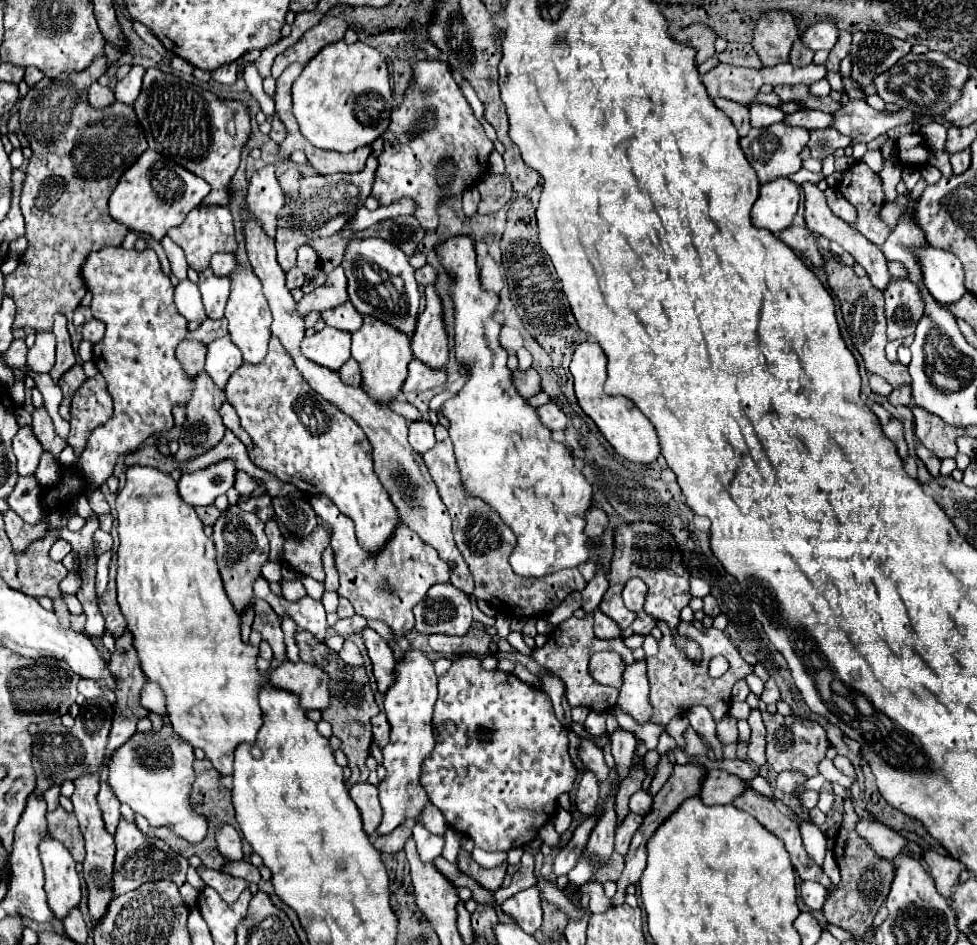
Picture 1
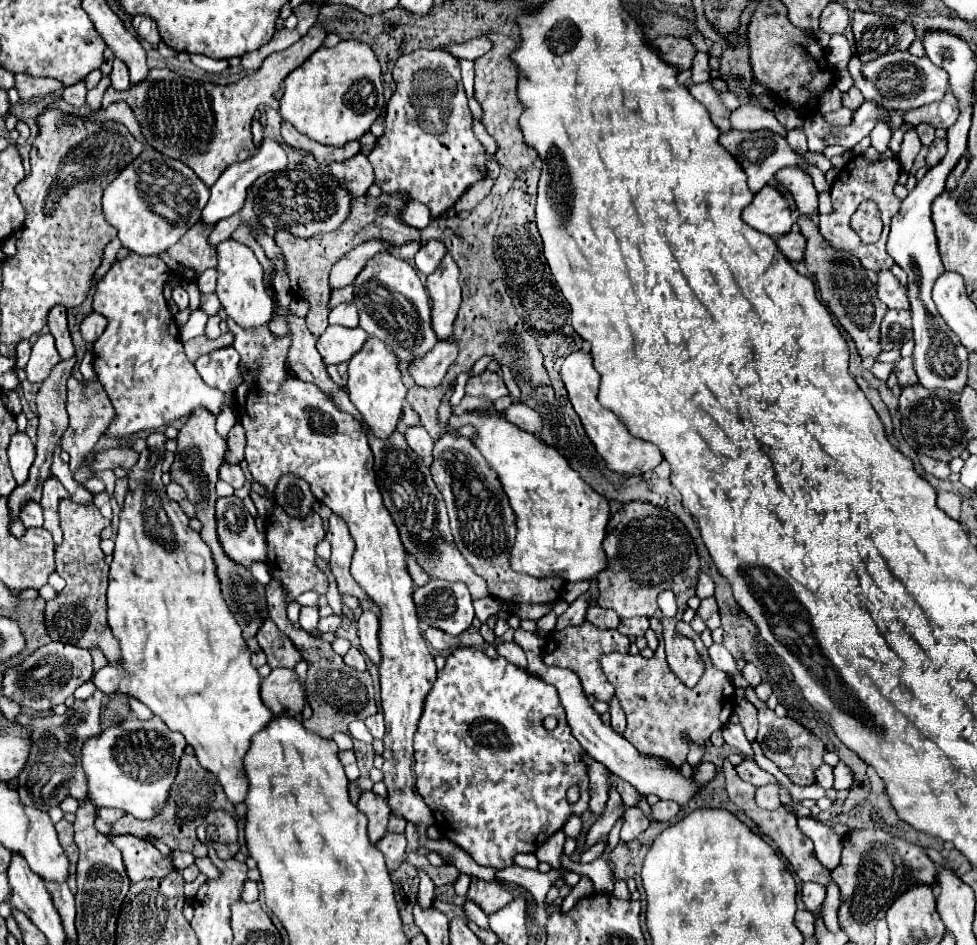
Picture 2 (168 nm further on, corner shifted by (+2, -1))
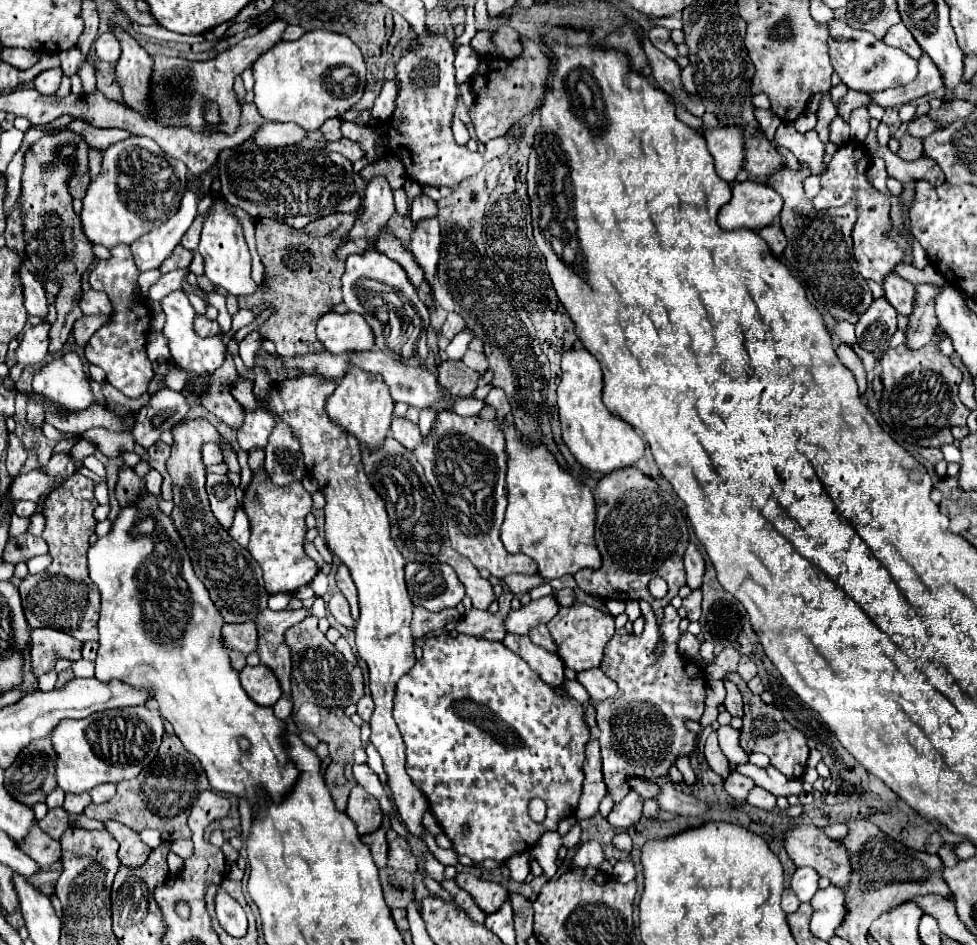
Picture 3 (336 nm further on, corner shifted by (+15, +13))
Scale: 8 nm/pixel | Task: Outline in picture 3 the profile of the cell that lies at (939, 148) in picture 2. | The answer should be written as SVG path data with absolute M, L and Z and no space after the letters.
M904 134L900 138L900 150L898 150L898 156L904 158L904 160L918 160L922 156L922 138L914 138L910 134Z

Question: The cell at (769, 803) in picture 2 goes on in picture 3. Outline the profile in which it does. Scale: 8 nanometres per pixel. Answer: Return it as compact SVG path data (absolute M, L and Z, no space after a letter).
M732 772L732 774L728 776L728 780L724 782L726 792L728 792L732 798L736 798L736 800L746 800L748 794L750 794L750 790L752 790L754 786L756 786L756 784L754 784L748 776L742 776L742 774L738 774L738 772Z

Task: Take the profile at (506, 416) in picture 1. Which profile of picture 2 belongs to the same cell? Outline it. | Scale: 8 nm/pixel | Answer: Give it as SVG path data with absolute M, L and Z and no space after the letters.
M465 414L465 424L477 428L475 446L497 472L517 516L517 540L510 566L537 578L561 576L565 582L591 580L607 568L603 538L609 522L609 502L585 484L569 462L537 436L523 432L499 416Z

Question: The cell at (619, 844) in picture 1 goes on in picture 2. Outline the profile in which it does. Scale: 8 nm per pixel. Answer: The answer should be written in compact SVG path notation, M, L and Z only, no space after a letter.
M629 808L625 812L625 822L623 822L623 828L621 828L621 840L623 842L631 842L635 840L641 832L647 830L649 826L649 818L641 812L641 808Z

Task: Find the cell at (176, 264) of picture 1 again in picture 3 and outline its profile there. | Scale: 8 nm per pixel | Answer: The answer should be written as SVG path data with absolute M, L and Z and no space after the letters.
M170 292L162 302L160 302L164 314L166 314L166 324L164 324L164 336L168 338L168 346L170 346L170 354L176 366L180 368L188 368L192 372L206 372L212 374L214 370L218 370L224 360L226 360L226 346L222 342L222 334L218 336L208 336L208 338L200 338L194 330L192 330L195 311L188 300L188 296L184 292Z

